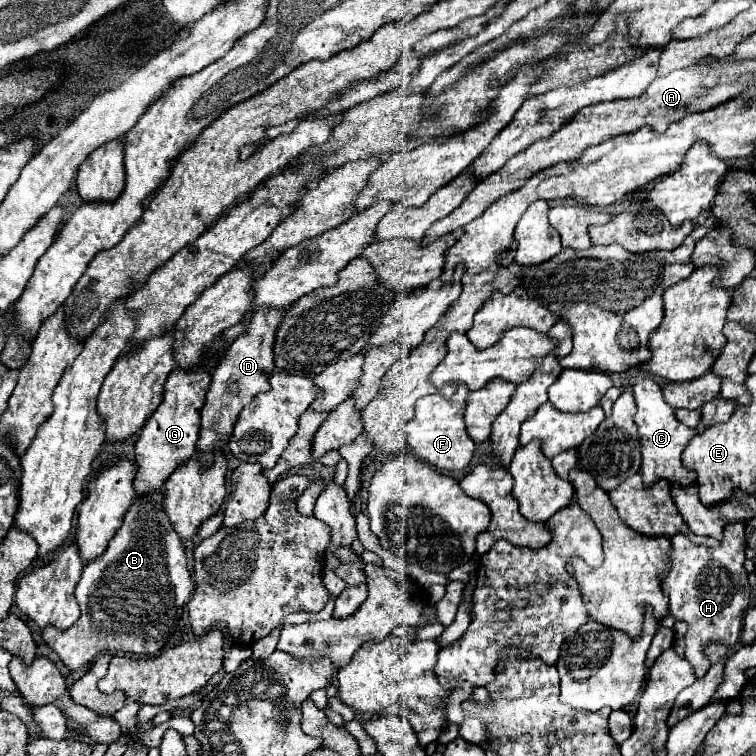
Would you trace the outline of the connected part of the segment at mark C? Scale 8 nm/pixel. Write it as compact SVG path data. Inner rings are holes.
M641 379L633 387L637 413L635 413L635 425L639 427L639 443L641 443L641 477L645 485L655 485L657 481L665 479L679 487L691 487L695 485L693 473L683 465L681 453L687 447L687 443L697 435L695 429L689 429L681 425L675 419L675 411L665 403L661 387L653 379Z

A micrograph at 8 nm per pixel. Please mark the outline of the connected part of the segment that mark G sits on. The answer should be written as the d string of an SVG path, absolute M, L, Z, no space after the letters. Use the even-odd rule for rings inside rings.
M191 369L189 373L173 371L171 377L165 381L163 403L149 417L149 421L141 429L139 439L135 443L137 473L133 479L133 489L137 497L145 497L161 489L163 483L177 467L181 467L185 461L195 457L201 405L205 403L203 399L205 399L209 381L211 381L211 369Z

